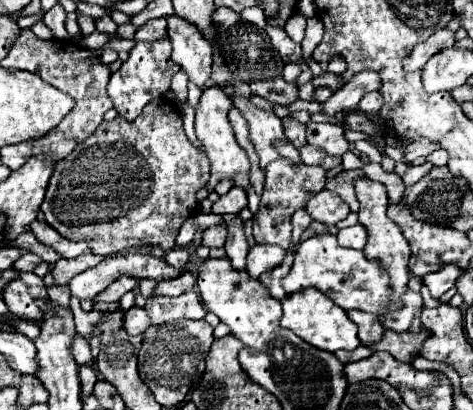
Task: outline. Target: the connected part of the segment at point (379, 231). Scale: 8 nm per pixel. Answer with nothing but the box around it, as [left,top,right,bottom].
[354,177,410,305]

